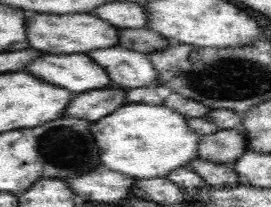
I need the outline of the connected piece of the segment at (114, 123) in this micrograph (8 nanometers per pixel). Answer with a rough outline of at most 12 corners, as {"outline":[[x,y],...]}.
{"outline":[[128,102],[92,134],[102,165],[164,178],[200,135],[166,105]]}

